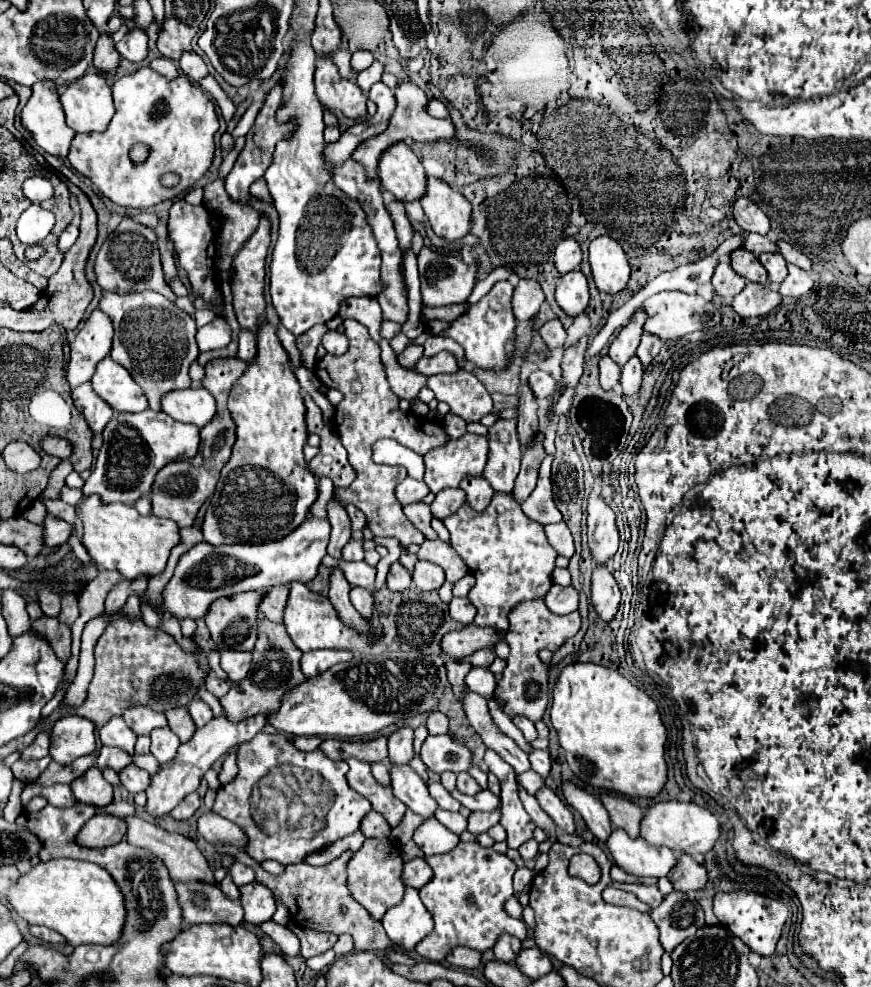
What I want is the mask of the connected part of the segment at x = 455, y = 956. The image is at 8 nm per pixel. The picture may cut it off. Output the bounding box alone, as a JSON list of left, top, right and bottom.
[446,946,480,970]

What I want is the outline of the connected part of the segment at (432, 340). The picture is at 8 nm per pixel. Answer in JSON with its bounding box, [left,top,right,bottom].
[424,336,464,360]

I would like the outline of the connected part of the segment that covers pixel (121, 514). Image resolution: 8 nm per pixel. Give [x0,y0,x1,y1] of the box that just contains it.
[78,496,180,580]

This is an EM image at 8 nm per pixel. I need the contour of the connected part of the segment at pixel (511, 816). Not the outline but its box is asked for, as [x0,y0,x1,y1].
[484,750,536,848]

